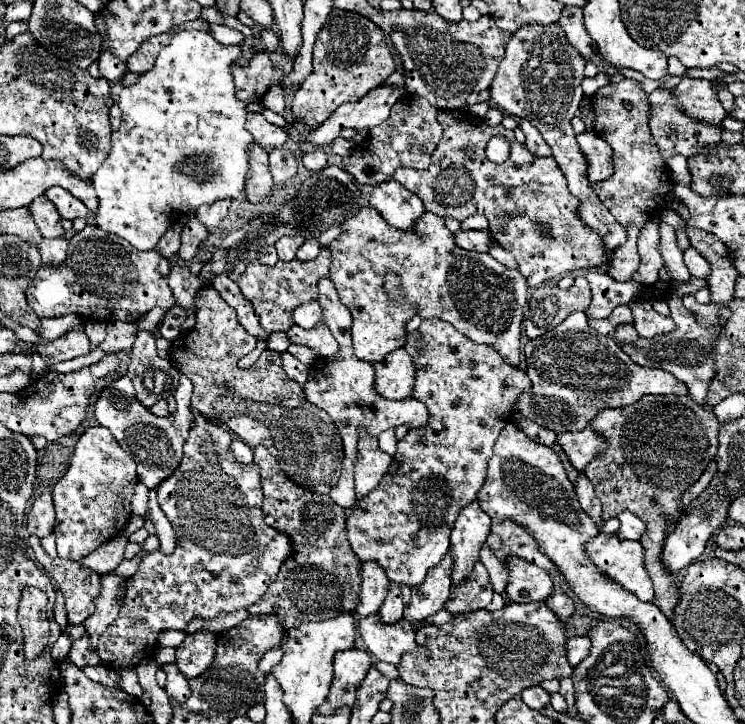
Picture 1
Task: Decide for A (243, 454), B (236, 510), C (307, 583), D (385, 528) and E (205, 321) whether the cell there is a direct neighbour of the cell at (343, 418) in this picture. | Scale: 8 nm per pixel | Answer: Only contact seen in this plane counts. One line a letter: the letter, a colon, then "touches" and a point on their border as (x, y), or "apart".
A: apart
B: apart
C: touches (335, 502)
D: touches (426, 410)
E: touches (337, 429)

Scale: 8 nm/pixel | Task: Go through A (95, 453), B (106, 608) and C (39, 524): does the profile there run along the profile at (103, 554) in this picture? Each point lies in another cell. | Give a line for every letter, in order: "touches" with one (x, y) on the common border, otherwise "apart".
A: touches (100, 545)
B: touches (107, 572)
C: apart

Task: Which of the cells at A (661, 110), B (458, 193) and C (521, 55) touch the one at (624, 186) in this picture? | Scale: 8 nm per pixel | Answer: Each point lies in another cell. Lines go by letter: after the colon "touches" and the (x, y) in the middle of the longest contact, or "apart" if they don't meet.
A: touches (650, 129)
B: touches (612, 257)
C: touches (610, 214)

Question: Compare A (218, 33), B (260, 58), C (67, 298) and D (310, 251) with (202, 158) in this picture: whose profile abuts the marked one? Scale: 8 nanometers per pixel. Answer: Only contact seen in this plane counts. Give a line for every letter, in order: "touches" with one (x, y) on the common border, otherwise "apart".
A: touches (220, 42)
B: touches (234, 86)
C: touches (122, 238)
D: apart

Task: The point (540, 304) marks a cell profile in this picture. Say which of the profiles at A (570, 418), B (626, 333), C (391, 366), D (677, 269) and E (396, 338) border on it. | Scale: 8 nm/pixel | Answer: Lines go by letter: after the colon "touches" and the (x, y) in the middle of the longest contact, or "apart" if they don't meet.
A: touches (557, 324)
B: apart
C: apart
D: apart
E: touches (521, 319)

